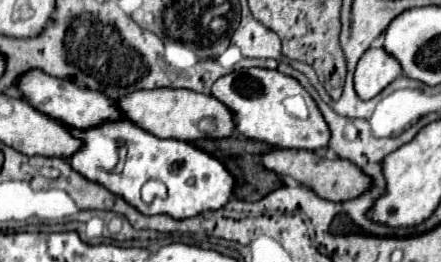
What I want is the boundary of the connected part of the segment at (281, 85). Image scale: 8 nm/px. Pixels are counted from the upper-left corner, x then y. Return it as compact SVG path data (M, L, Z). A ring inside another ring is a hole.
M239 69L225 77L221 77L213 87L211 95L223 101L237 119L237 131L249 139L265 141L279 149L309 149L319 151L329 145L329 129L327 123L313 101L313 97L301 87L301 83L293 77L287 77L279 71L271 69ZM291 97L301 97L307 105L307 117L299 117L289 113L285 101Z

